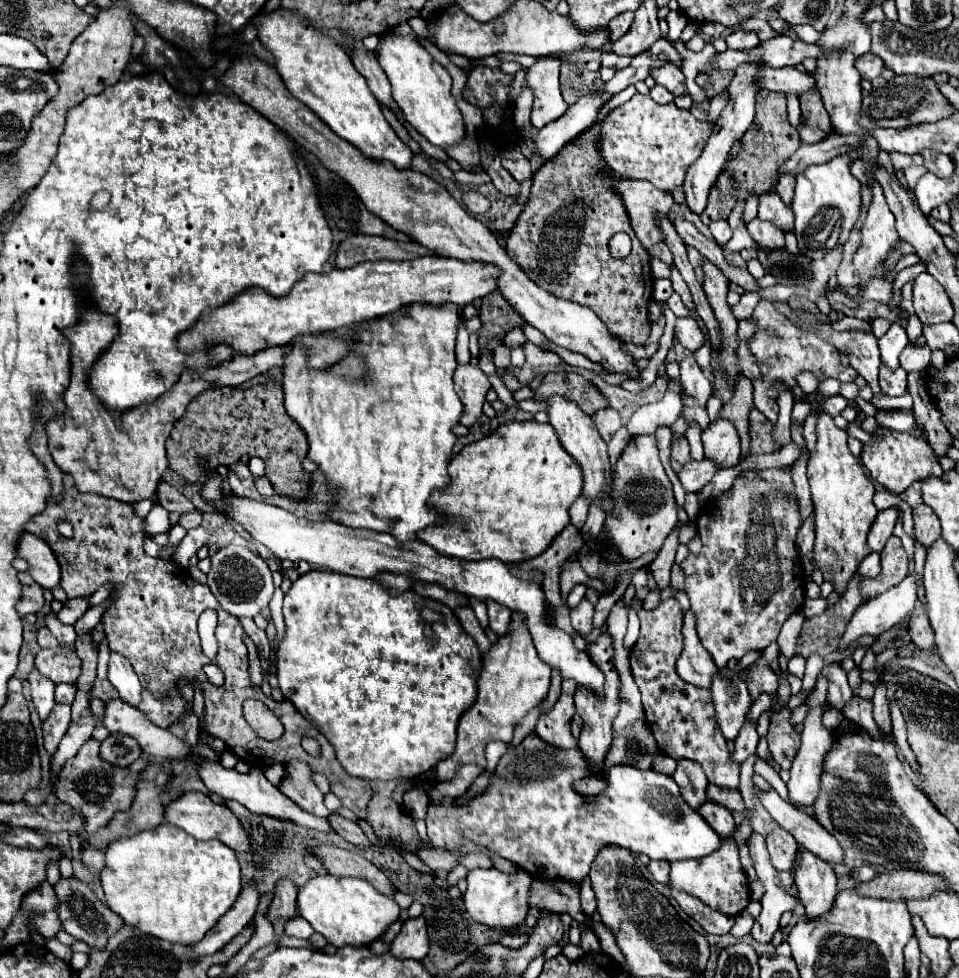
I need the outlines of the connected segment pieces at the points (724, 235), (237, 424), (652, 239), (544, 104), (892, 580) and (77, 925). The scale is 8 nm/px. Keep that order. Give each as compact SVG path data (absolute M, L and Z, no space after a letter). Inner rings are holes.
M713 221L709 225L709 231L713 235L713 239L719 243L719 245L725 245L729 239L731 239L731 229L729 229L729 223L727 221Z
M279 381L257 383L247 389L207 389L191 401L167 439L169 467L191 483L203 483L207 473L211 473L217 465L229 467L239 461L243 453L265 461L265 477L271 481L277 495L289 499L305 499L309 495L311 475L301 467L301 461L307 457L307 437L285 411L283 387ZM197 457L205 457L207 465L201 467Z
M619 181L615 191L623 195L623 207L631 215L631 227L645 249L663 241L659 227L653 221L655 213L667 215L675 205L671 193L651 187L647 181Z
M551 55L551 57L539 57L527 69L527 83L535 93L531 123L537 129L559 119L567 109L567 103L563 101L559 89L559 65L561 65L559 57Z
M891 535L881 551L881 575L875 579L863 579L861 581L861 593L867 597L875 597L879 593L885 593L893 585L899 585L907 575L907 553L899 541L899 537Z
M71 877L71 879L61 879L57 885L55 885L55 893L59 897L59 919L63 923L63 929L69 933L69 935L75 935L79 941L87 943L89 947L103 947L107 945L107 939L111 935L115 935L115 931L119 927L123 927L123 919L113 913L107 905L103 905L95 893L79 879Z

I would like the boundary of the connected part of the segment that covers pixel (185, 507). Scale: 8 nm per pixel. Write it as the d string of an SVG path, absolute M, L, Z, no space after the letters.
M163 479L157 488L156 500L168 512L184 514L191 511L198 511L192 502L179 492L178 489L171 486Z

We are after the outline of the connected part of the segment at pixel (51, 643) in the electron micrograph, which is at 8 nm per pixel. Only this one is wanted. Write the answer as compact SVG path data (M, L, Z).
M37 627L37 643L39 647L49 647L49 649L59 647L59 641L45 627Z

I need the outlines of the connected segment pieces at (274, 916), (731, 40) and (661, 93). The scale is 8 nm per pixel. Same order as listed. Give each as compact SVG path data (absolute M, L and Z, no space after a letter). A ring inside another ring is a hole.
M279 879L275 887L275 897L273 903L267 911L267 919L273 923L281 917L293 919L297 913L297 887L291 879Z
M745 29L733 31L725 41L727 41L729 49L739 49L739 51L753 49L753 47L759 45L759 37L753 31L745 31Z
M655 85L655 87L649 91L649 95L651 95L651 99L657 101L657 103L671 103L671 101L673 101L673 95L671 95L665 87L659 87L659 85Z

